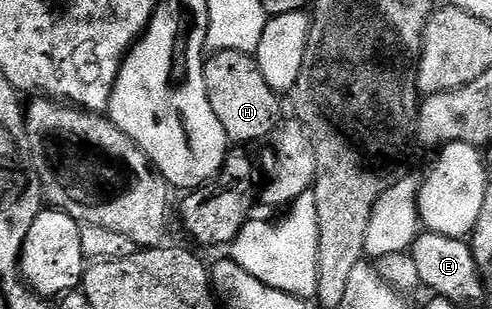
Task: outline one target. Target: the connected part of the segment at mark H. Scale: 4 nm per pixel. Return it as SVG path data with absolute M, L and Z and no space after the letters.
M235 50L213 52L205 60L205 89L211 112L219 118L234 145L249 146L252 140L272 137L282 123L278 93L267 86L267 78L263 78L256 59L250 53Z

